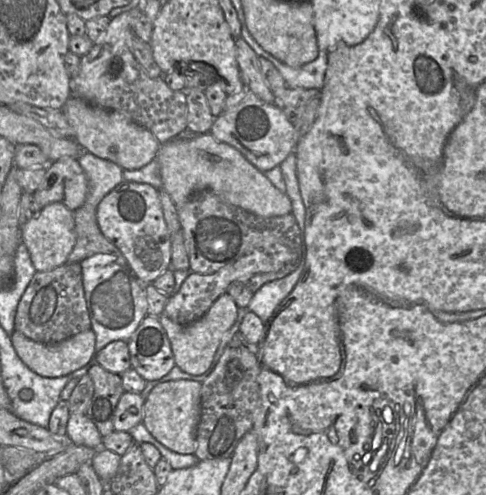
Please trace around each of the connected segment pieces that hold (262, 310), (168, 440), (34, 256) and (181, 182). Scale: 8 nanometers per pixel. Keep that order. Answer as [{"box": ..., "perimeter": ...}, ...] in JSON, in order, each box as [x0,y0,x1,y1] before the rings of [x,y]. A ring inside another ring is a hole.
[{"box":[247,266,303,322],"perimeter":[[[303,266],[287,275],[285,278],[276,280],[261,286],[253,295],[247,308],[265,322],[274,312],[275,308],[290,294],[298,282]]]},{"box":[141,379,201,453],"perimeter":[[[186,379],[162,382],[145,399],[141,423],[158,442],[176,453],[195,453],[201,412],[201,387],[200,382]]]},{"box":[21,203,76,272],"perimeter":[[[61,203],[43,207],[37,217],[21,226],[21,243],[27,247],[36,272],[49,271],[67,263],[76,243],[73,211]]]},{"box":[157,133,292,218],"perimeter":[[[210,133],[193,138],[173,138],[161,144],[157,154],[163,190],[176,208],[180,208],[194,193],[209,190],[223,202],[254,215],[270,218],[285,216],[292,211],[289,197],[278,190],[238,150],[219,142]]]}]

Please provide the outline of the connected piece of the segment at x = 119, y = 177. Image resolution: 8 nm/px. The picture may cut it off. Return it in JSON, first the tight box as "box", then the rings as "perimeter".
{"box":[78,152,130,209],"perimeter":[[[88,152],[78,157],[89,183],[89,192],[85,204],[95,209],[102,199],[119,184],[130,182],[123,179],[123,169],[109,160],[101,159]]]}

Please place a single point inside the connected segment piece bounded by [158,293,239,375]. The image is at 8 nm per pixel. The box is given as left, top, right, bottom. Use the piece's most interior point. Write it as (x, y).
(194, 345)

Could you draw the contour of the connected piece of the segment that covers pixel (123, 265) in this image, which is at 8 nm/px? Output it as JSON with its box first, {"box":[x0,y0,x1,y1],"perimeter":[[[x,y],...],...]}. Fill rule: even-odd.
{"box":[80,253,147,352],"perimeter":[[[98,253],[80,262],[85,300],[91,327],[96,335],[96,352],[113,341],[128,341],[147,316],[146,286],[122,256]]]}

